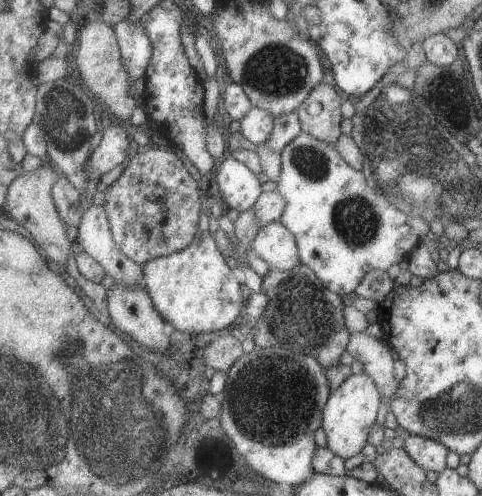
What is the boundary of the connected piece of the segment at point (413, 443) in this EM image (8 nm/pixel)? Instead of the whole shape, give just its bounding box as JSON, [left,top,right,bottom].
[404,433,451,473]

